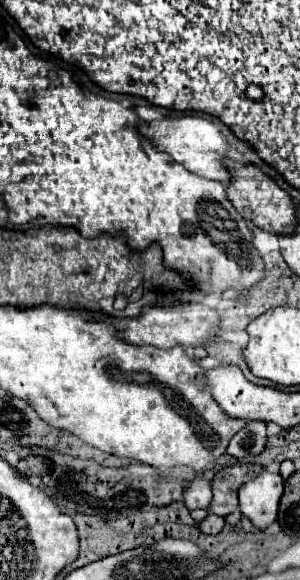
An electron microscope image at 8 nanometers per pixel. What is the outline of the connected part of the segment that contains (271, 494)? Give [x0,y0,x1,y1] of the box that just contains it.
[239,470,283,530]

